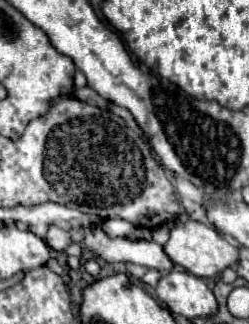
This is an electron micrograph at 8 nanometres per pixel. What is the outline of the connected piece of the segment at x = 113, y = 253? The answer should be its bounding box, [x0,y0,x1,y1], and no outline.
[84,225,174,271]

